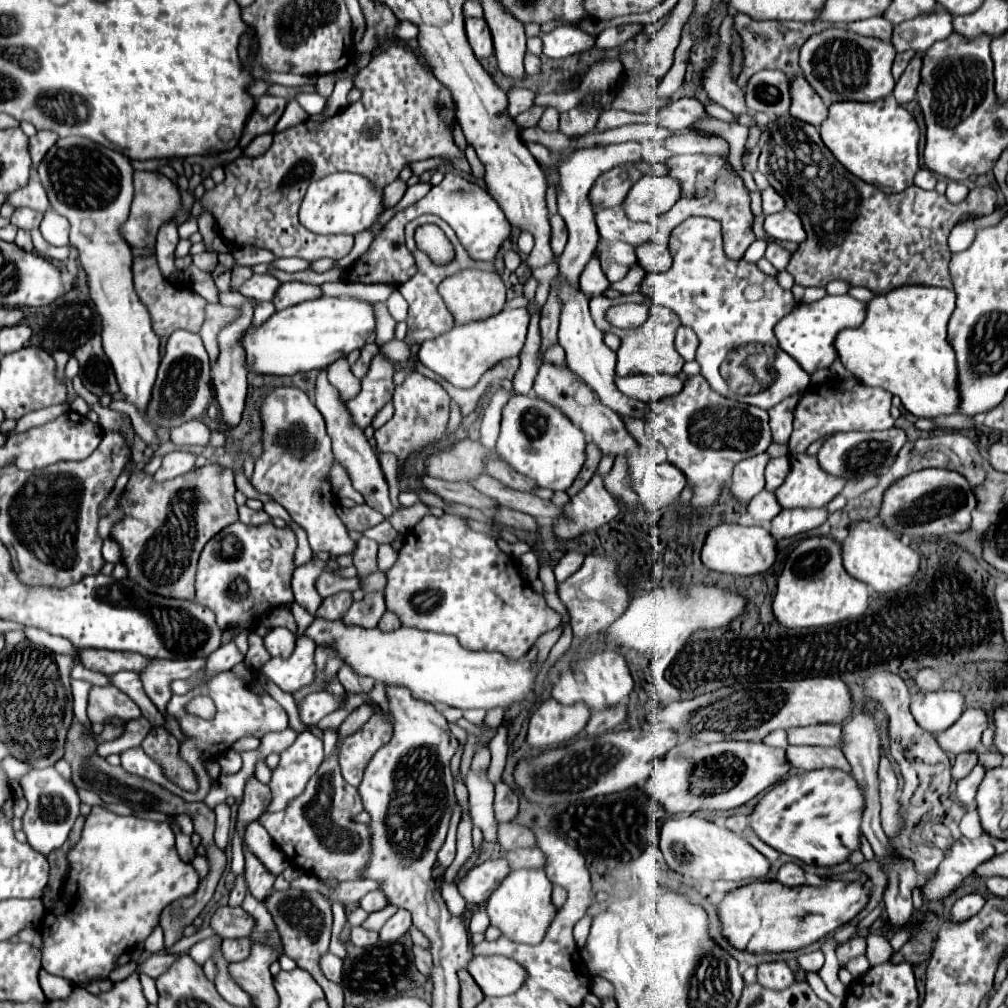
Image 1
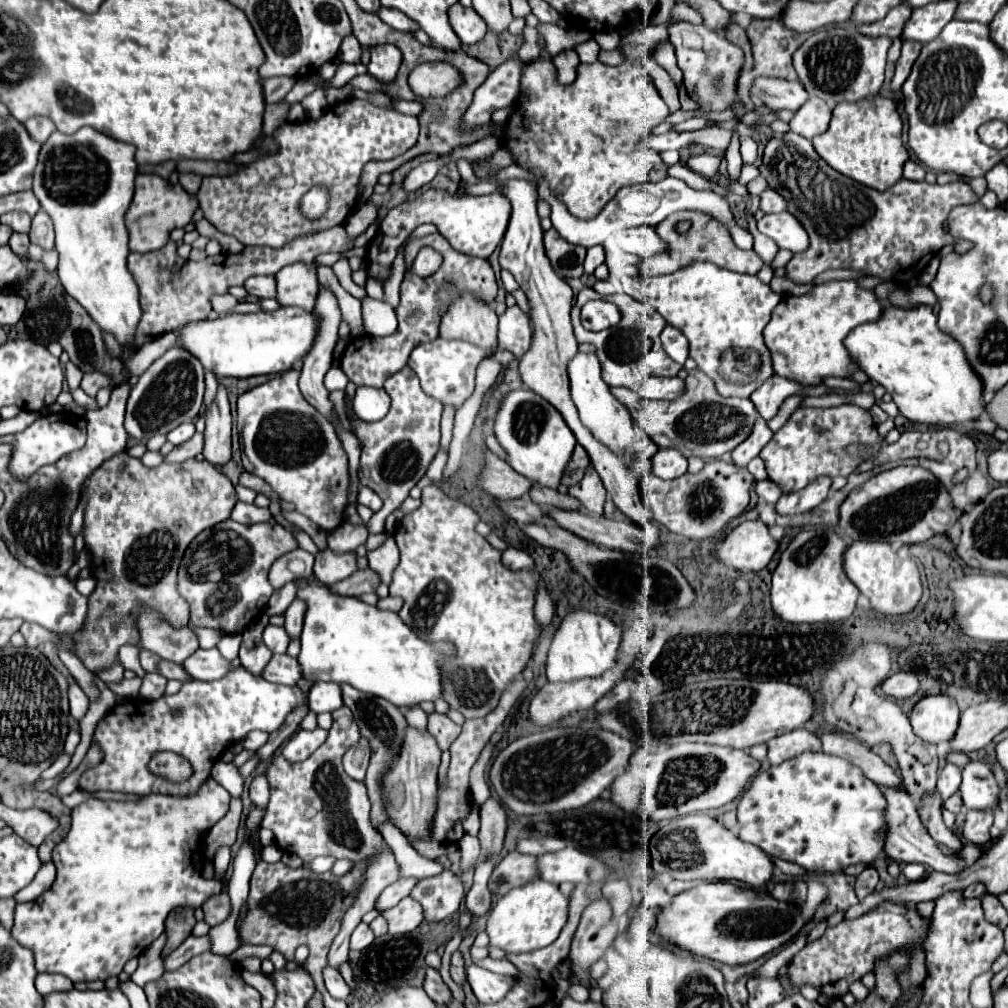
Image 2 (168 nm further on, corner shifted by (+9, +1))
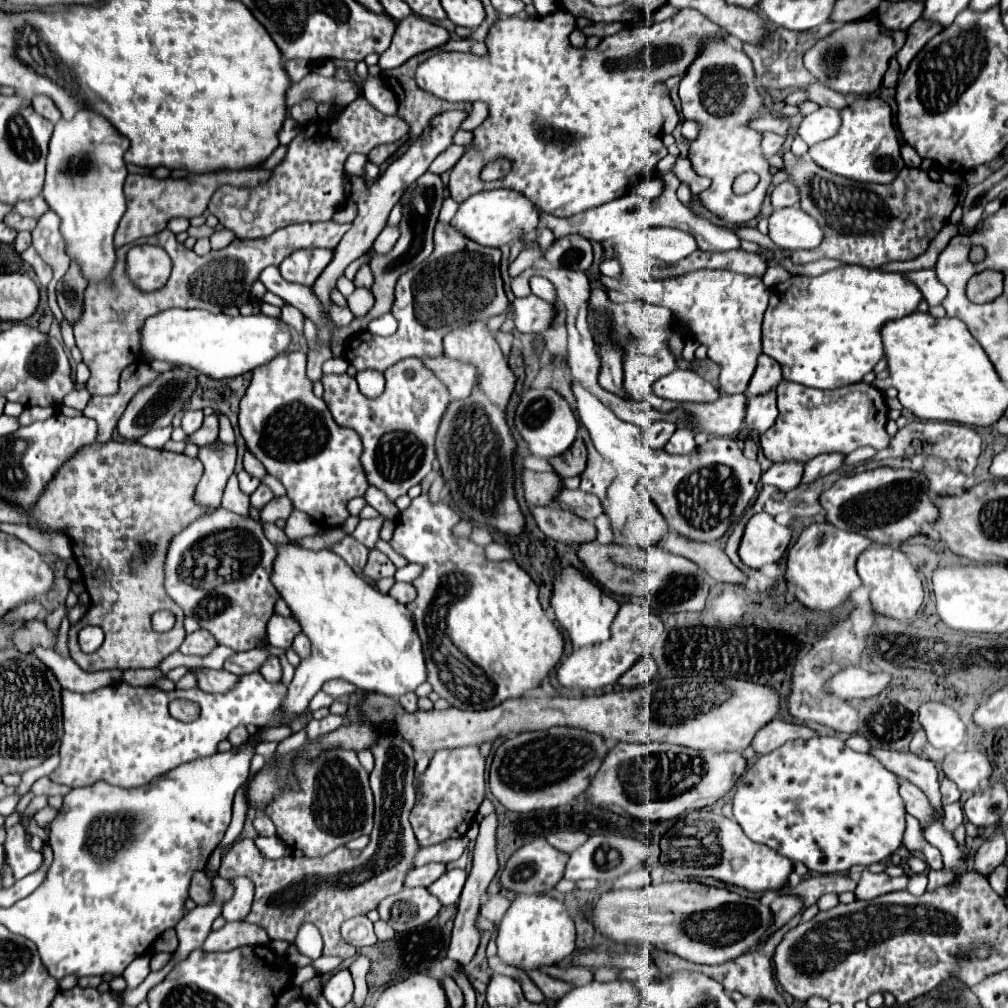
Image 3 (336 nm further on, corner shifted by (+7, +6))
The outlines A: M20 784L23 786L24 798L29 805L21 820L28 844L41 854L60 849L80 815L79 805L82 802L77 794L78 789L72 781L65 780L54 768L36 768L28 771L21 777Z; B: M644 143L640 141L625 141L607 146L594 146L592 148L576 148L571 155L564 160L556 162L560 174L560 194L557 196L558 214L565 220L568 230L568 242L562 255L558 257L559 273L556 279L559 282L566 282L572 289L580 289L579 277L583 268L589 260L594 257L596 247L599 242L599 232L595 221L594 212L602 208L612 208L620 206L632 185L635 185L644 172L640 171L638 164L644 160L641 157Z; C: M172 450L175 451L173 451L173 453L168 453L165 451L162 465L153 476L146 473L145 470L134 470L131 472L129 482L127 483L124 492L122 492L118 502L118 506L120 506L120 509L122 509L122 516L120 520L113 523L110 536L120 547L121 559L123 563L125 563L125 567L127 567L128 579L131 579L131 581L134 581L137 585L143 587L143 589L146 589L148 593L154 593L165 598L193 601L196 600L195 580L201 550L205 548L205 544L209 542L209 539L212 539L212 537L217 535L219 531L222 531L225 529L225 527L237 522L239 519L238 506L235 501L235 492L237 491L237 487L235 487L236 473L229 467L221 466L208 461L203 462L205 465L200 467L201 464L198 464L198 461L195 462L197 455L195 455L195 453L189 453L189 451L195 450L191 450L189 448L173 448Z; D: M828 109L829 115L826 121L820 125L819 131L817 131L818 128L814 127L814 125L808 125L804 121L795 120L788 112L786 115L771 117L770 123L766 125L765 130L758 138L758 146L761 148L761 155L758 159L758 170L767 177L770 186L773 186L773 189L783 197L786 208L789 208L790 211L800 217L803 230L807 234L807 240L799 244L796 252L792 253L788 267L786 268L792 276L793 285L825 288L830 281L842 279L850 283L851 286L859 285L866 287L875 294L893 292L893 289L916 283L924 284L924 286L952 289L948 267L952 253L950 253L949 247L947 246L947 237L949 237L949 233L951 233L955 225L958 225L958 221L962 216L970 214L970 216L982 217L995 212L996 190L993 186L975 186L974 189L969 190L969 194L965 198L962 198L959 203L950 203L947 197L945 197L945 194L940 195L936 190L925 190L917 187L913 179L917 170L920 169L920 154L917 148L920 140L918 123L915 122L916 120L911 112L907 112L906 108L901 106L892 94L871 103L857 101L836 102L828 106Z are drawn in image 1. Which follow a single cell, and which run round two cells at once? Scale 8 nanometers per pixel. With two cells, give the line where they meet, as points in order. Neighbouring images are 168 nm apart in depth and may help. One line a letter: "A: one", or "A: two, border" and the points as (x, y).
A: one
B: two, border (637, 164), (634, 161), (616, 164), (594, 181), (587, 194), (594, 211)
C: two, border (198, 464), (173, 478), (159, 480), (152, 477)
D: two, border (819, 129), (826, 148), (850, 172), (871, 185), (894, 193), (914, 184)

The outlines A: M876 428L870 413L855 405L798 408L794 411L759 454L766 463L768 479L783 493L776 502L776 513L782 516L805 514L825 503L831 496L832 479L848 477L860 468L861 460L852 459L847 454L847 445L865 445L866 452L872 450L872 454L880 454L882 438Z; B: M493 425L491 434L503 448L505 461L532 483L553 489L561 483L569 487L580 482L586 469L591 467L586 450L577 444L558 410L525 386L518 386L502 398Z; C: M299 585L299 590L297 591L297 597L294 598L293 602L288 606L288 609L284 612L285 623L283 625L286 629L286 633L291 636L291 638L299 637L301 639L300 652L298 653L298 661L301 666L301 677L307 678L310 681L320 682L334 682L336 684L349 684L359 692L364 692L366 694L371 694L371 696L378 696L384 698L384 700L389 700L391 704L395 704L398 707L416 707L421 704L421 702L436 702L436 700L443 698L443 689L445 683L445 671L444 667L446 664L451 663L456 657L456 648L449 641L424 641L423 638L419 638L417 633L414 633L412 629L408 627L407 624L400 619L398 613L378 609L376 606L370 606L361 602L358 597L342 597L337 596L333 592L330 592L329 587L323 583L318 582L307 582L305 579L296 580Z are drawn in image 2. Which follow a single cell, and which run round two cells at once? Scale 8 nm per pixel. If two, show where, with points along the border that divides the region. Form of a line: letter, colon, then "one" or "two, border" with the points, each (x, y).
A: two, border (831, 479), (828, 476), (819, 476), (799, 490), (783, 493)
B: two, border (577, 444), (572, 450), (569, 461), (563, 471), (561, 482)
C: two, border (297, 597), (303, 599), (306, 605), (300, 636)

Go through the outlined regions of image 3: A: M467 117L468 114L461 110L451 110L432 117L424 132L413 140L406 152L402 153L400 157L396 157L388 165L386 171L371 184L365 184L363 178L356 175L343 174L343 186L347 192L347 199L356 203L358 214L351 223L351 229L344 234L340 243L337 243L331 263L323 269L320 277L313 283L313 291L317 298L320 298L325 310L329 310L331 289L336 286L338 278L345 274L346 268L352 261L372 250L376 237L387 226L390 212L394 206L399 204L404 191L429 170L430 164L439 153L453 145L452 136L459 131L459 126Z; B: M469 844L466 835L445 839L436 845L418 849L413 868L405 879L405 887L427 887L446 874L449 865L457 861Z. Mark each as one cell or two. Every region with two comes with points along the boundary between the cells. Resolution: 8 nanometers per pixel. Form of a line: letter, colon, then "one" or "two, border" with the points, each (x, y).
A: one
B: two, border (448, 865), (441, 861), (432, 861), (413, 867)

